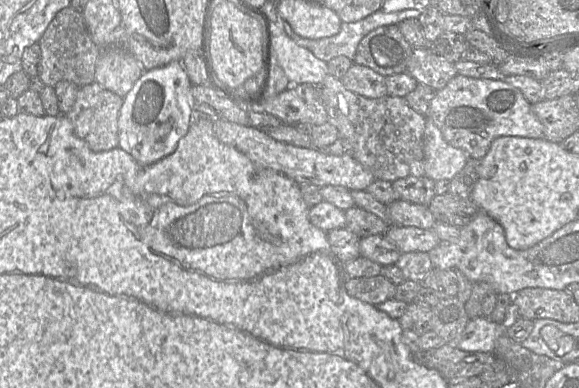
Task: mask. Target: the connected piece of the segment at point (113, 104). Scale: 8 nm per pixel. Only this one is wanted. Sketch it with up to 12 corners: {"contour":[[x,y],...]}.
{"contour":[[94,82],[65,116],[90,150],[119,147],[123,97]]}

